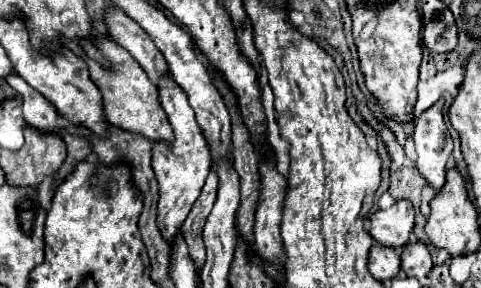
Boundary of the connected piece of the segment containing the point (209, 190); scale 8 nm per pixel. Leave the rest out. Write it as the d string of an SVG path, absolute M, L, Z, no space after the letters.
M210 170L206 184L202 188L202 194L198 196L198 200L194 202L184 226L182 226L182 236L188 244L190 256L196 262L198 272L204 266L204 258L206 258L206 248L204 248L204 240L202 240L202 230L204 230L204 222L208 218L208 214L212 212L212 206L216 202L216 194L218 194L218 176L214 170Z

